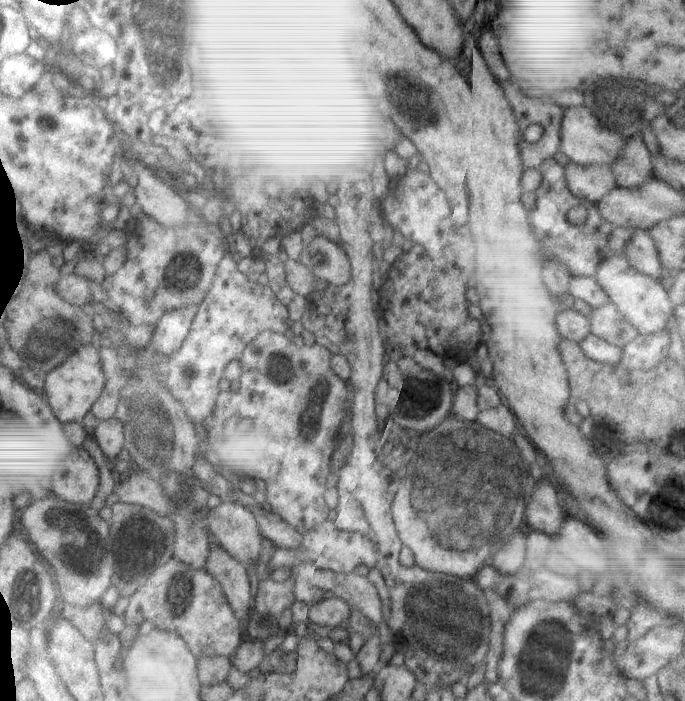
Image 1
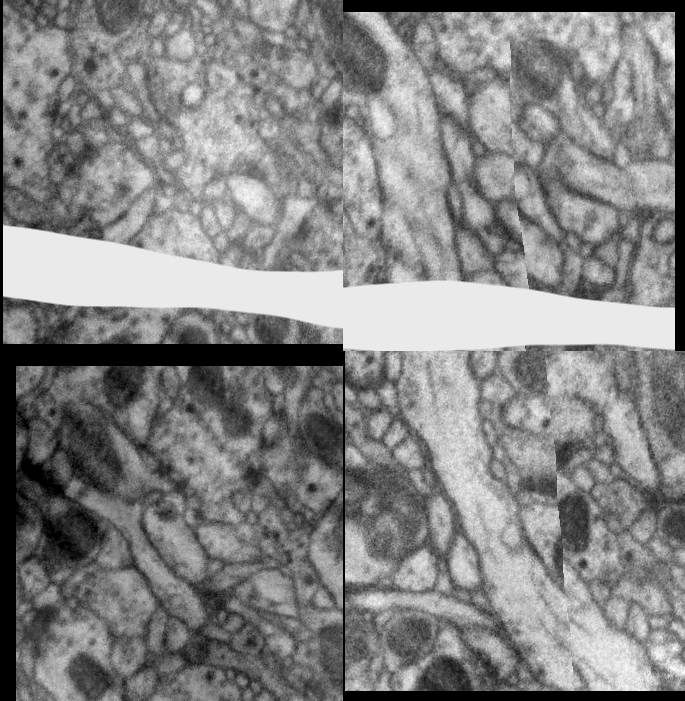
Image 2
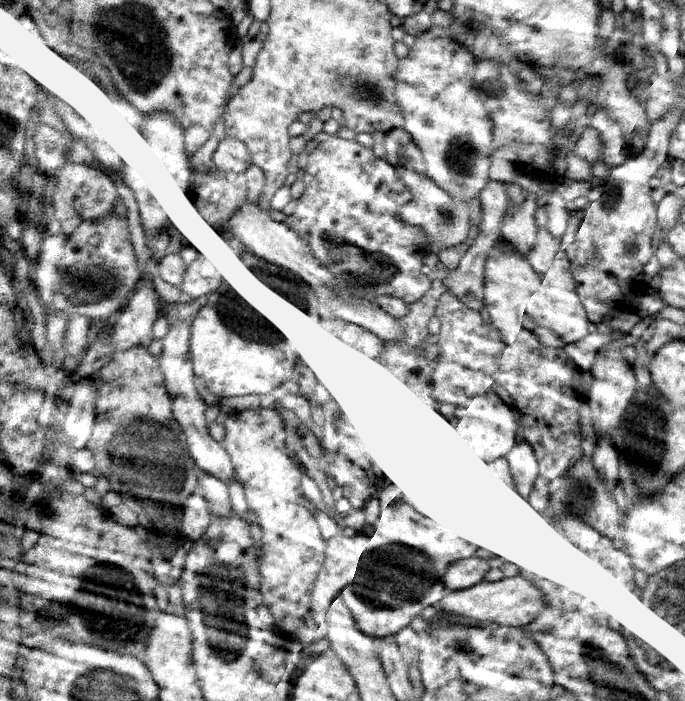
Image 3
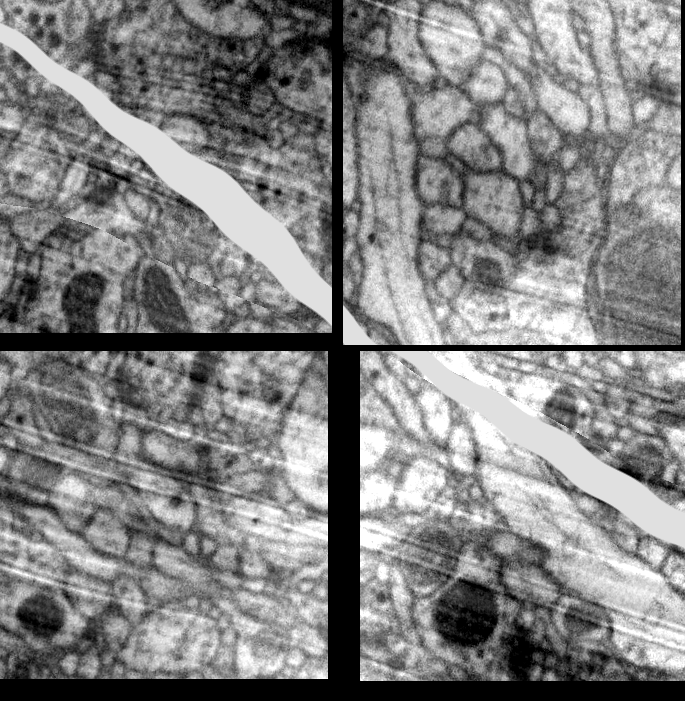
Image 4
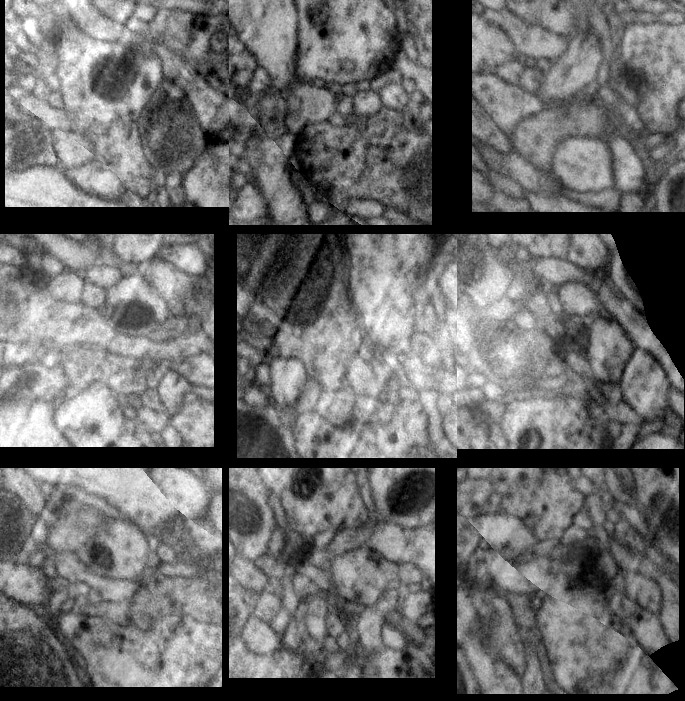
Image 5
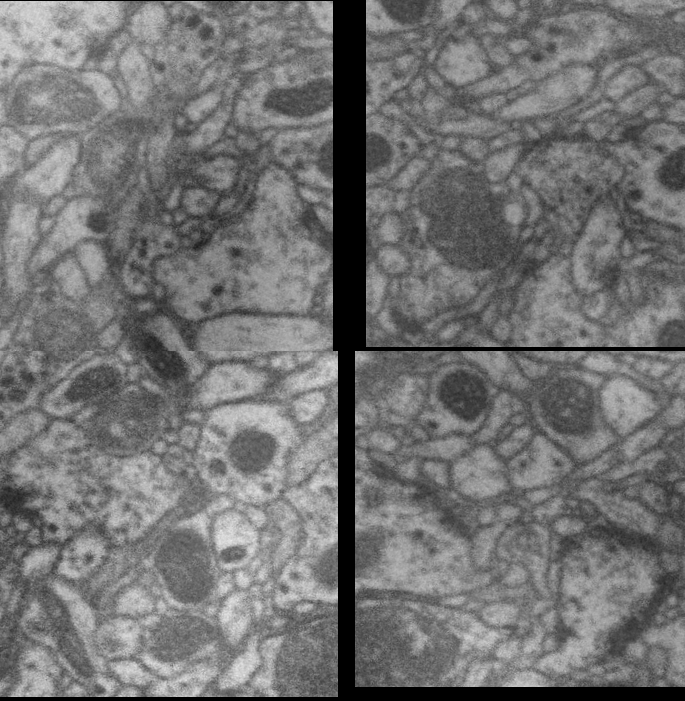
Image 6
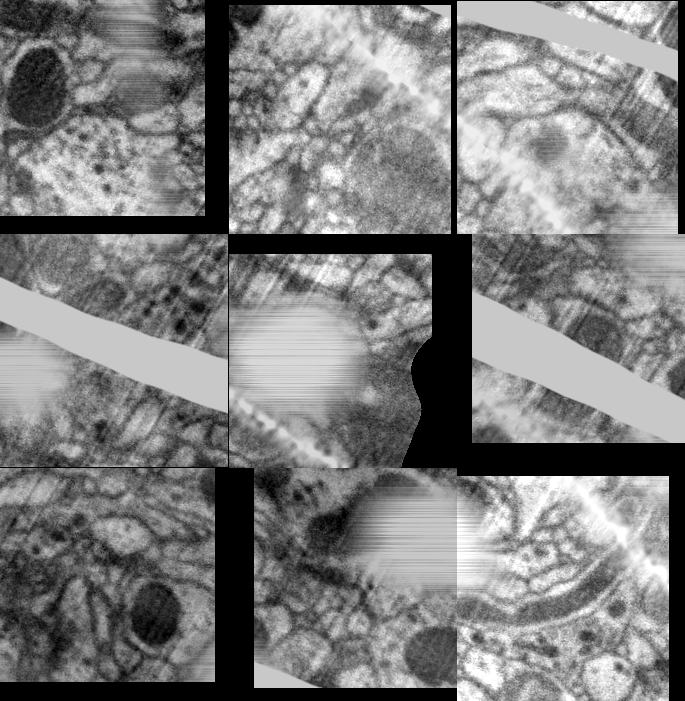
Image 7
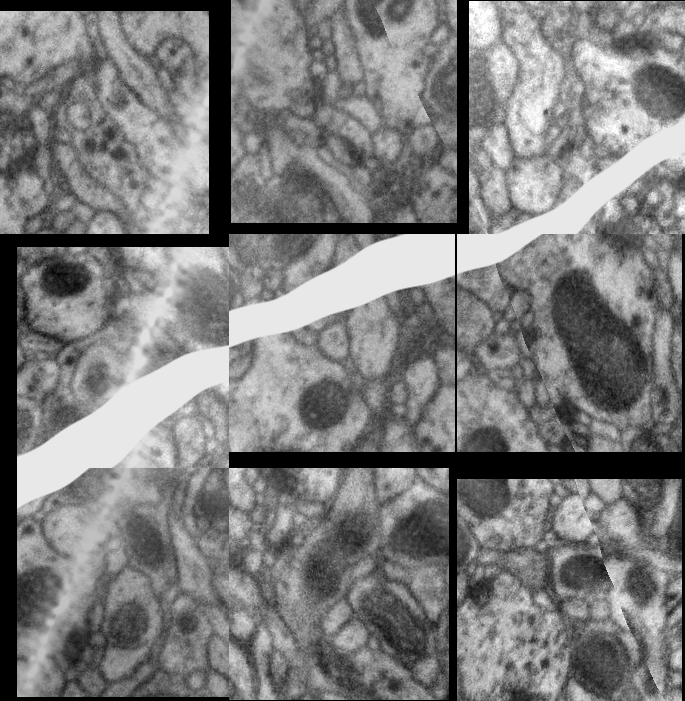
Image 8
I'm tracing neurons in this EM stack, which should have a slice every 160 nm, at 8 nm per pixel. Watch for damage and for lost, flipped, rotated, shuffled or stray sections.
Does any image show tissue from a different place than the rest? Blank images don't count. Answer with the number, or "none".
3

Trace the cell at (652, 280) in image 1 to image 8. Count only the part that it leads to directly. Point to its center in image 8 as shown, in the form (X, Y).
(534, 182)

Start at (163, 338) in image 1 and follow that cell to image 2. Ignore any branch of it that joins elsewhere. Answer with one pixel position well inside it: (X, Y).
(116, 236)

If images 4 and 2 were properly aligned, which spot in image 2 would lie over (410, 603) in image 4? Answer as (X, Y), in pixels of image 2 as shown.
(391, 672)

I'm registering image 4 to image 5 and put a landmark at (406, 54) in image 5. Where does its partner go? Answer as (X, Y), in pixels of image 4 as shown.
(204, 318)

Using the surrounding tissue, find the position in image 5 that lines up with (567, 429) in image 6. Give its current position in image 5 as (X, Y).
(561, 123)

